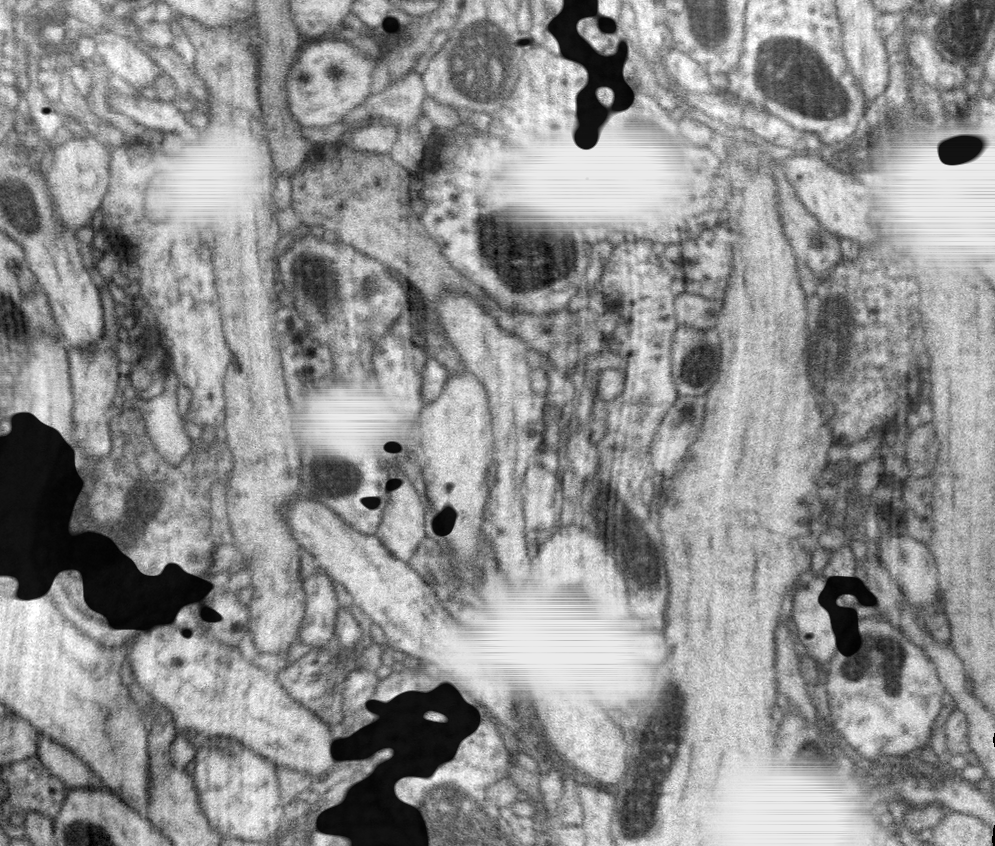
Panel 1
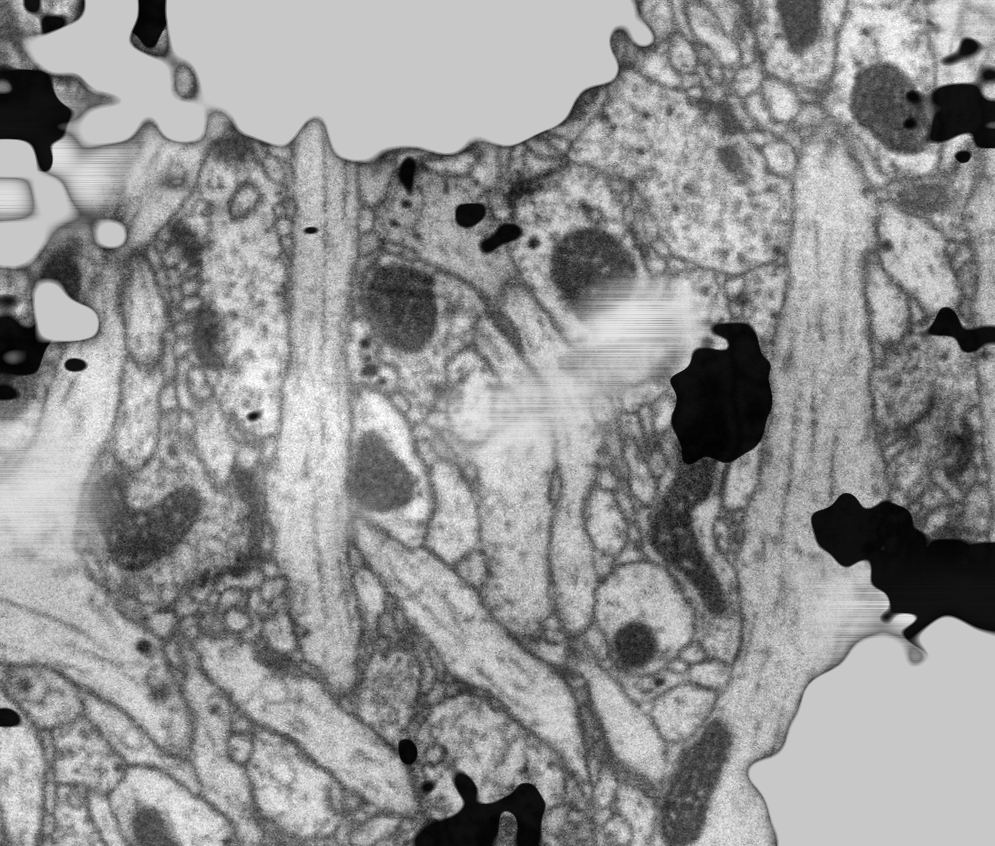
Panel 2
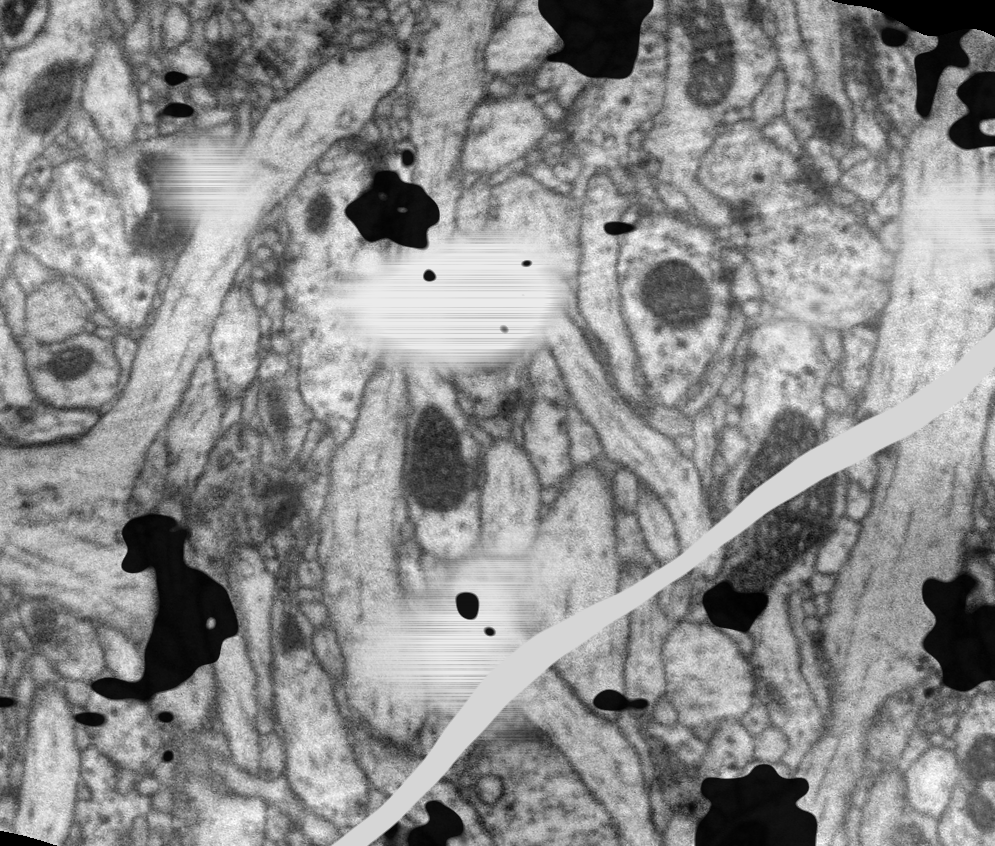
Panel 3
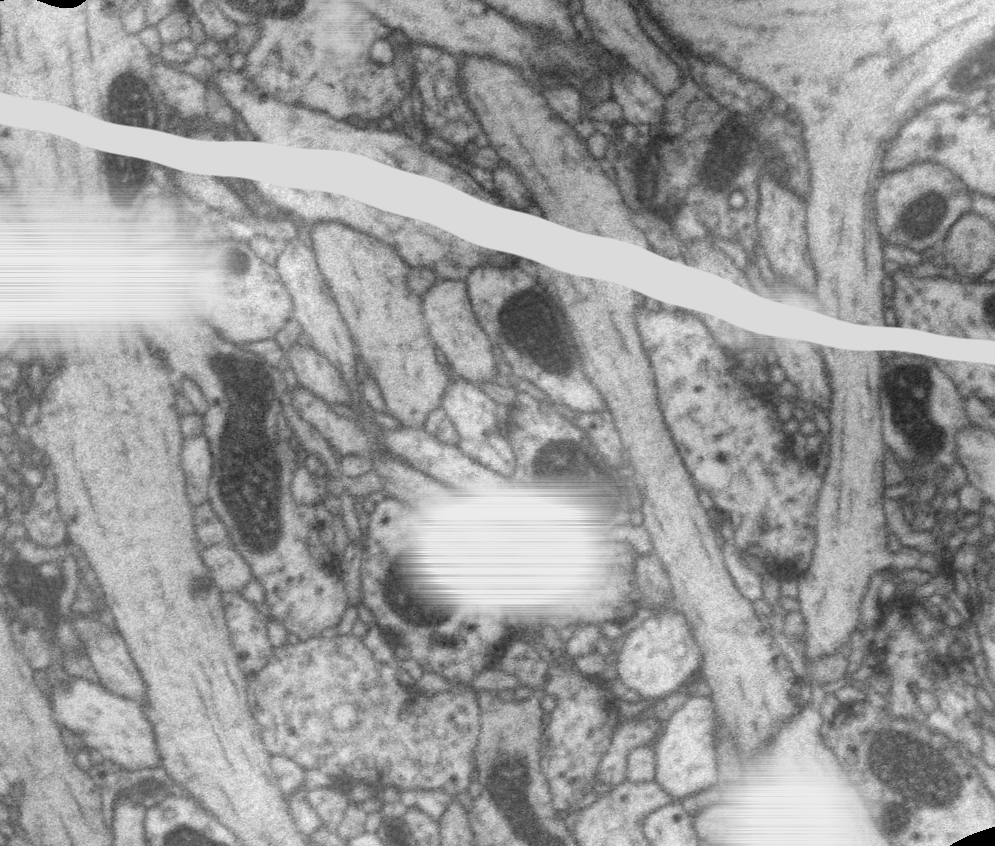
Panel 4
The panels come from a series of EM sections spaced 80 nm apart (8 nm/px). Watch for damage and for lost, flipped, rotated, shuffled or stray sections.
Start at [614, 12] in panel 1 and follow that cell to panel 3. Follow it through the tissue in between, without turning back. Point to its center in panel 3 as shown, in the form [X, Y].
[867, 133]

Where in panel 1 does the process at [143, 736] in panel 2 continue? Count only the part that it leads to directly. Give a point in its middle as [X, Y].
[75, 774]

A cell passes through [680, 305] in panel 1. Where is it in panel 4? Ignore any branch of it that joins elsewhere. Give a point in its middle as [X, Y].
[231, 573]

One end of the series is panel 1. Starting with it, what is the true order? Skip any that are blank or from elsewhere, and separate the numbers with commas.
1, 2, 4, 3

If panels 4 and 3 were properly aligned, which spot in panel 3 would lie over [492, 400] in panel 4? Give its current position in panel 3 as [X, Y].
[517, 434]

